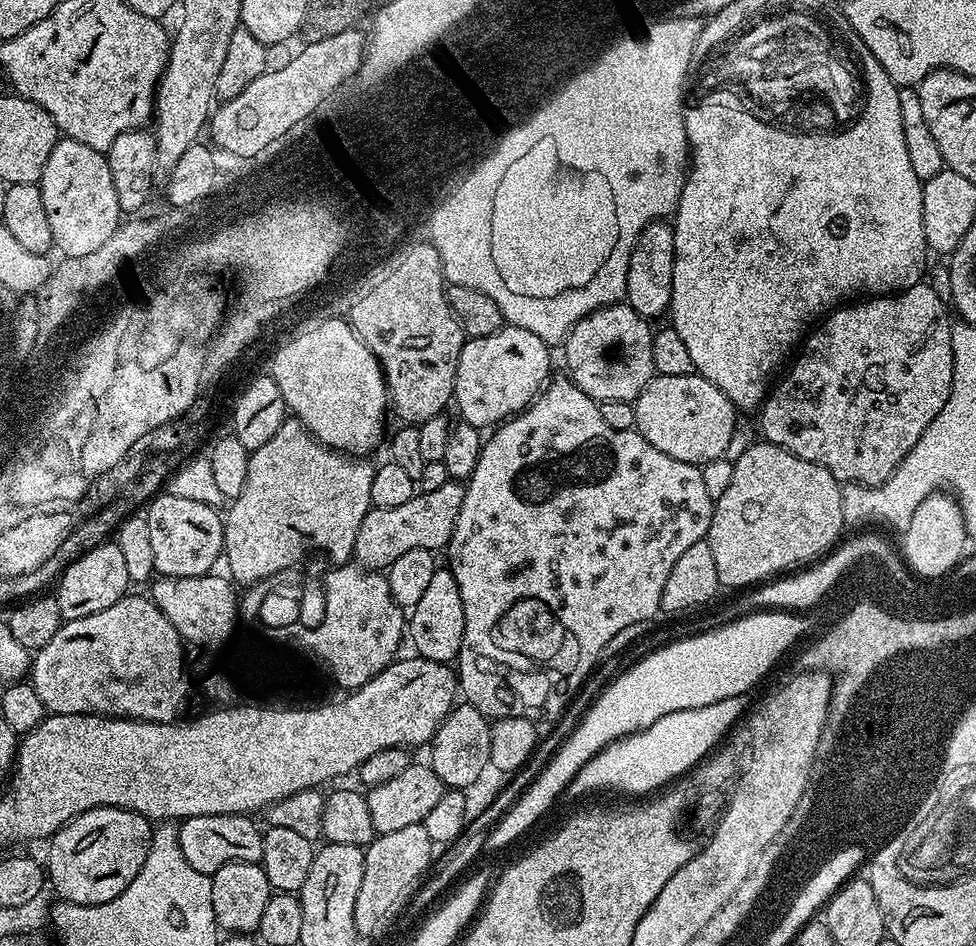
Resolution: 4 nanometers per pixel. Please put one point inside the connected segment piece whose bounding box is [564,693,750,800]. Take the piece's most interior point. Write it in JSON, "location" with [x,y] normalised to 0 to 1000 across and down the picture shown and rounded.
{"location":[655,808]}

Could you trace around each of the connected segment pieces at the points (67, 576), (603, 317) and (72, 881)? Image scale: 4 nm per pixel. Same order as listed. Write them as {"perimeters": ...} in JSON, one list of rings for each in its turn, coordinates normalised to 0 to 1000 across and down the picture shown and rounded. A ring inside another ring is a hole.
{"perimeters":[[[[117,573],[99,575],[61,606],[57,619],[55,629],[59,636],[63,656],[88,653],[88,649],[100,649],[100,645],[109,645],[109,641],[117,641],[117,636],[124,634],[133,622],[125,581],[121,581]]],[[[641,319],[626,321],[613,327],[612,330],[607,330],[603,334],[597,334],[576,362],[584,401],[603,421],[612,425],[651,424],[670,396],[669,348],[664,347],[664,342],[665,339],[655,334]]],[[[97,854],[80,860],[48,889],[47,926],[53,942],[65,955],[84,958],[96,958],[113,953],[113,949],[121,949],[121,945],[141,928],[141,920],[145,920],[150,911],[150,903],[154,903],[157,874],[157,868],[128,854]]]]}

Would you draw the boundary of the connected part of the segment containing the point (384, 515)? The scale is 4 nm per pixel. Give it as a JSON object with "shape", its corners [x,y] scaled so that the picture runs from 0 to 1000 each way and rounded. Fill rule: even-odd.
{"shape":[[[460,506],[457,514],[444,520],[430,520],[413,535],[404,535],[404,539],[378,537],[375,548],[371,548],[371,556],[367,556],[367,569],[361,582],[364,595],[378,603],[395,603],[420,581],[454,580],[463,567],[469,539],[473,539],[475,518],[472,508]]]}

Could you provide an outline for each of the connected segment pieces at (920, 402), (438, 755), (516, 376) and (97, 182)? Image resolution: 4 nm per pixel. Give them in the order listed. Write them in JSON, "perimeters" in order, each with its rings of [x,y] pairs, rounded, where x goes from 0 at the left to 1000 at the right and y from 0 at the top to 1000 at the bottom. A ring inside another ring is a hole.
{"perimeters":[[[[944,298],[934,304],[929,304],[927,309],[920,309],[913,313],[885,315],[880,319],[873,319],[849,330],[847,334],[843,335],[839,345],[831,348],[830,354],[823,360],[822,367],[819,369],[820,377],[816,382],[814,382],[815,379],[810,382],[811,390],[803,399],[801,399],[802,396],[798,399],[799,407],[796,410],[794,407],[788,413],[783,426],[779,428],[777,432],[777,439],[779,439],[778,460],[786,468],[801,471],[805,476],[809,476],[809,480],[814,480],[818,484],[826,484],[826,488],[834,488],[838,493],[850,497],[850,501],[855,501],[855,505],[865,512],[897,514],[908,511],[916,501],[916,497],[920,497],[920,493],[928,484],[928,480],[932,480],[932,476],[936,476],[936,471],[941,467],[941,463],[945,463],[949,450],[953,450],[953,446],[957,446],[957,442],[961,442],[961,433],[965,433],[965,429],[969,429],[969,421],[973,421],[975,392],[977,391],[976,339],[971,338],[970,332],[967,331],[969,317],[968,314],[966,317],[963,312],[964,310],[956,304],[954,299]]],[[[471,742],[464,747],[443,777],[441,811],[459,835],[480,835],[480,832],[495,818],[502,809],[502,776],[504,765],[486,745]]],[[[526,342],[510,348],[506,353],[476,358],[469,374],[465,404],[465,431],[471,434],[470,443],[487,452],[500,455],[528,440],[529,437],[536,436],[553,418],[567,392],[566,376],[561,372],[565,372],[564,365],[555,362],[551,353],[543,353],[543,349],[535,349]]],[[[69,146],[58,148],[55,159],[51,159],[51,167],[47,167],[40,196],[53,256],[63,272],[83,271],[100,264],[125,236],[121,201],[117,199],[111,166],[84,150]]]]}

